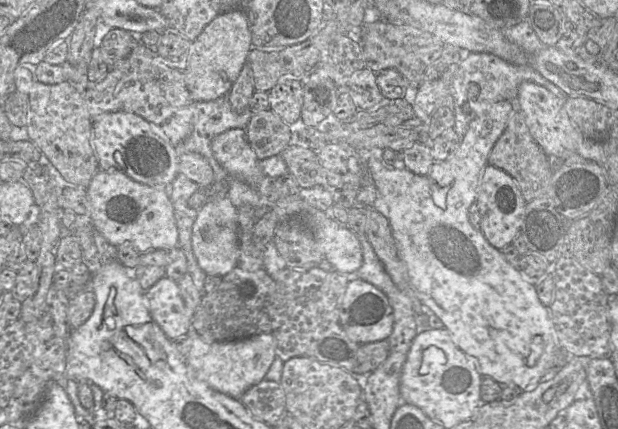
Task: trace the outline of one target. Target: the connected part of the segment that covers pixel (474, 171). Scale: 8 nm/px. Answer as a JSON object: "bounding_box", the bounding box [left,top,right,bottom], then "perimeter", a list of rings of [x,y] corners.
{"bounding_box":[358,100,565,390],"perimeter":[[[507,100],[491,105],[471,121],[458,148],[447,159],[435,161],[424,175],[414,174],[406,168],[384,167],[381,163],[384,150],[379,148],[358,152],[377,189],[378,201],[389,221],[415,296],[425,309],[431,310],[442,321],[456,346],[470,358],[482,376],[488,376],[502,386],[517,385],[526,390],[557,372],[551,369],[561,349],[565,349],[559,342],[550,310],[540,302],[535,286],[519,269],[509,264],[501,251],[491,246],[480,229],[474,228],[468,219],[468,209],[476,201],[480,176],[488,165],[489,154],[515,110],[516,105]]]}

